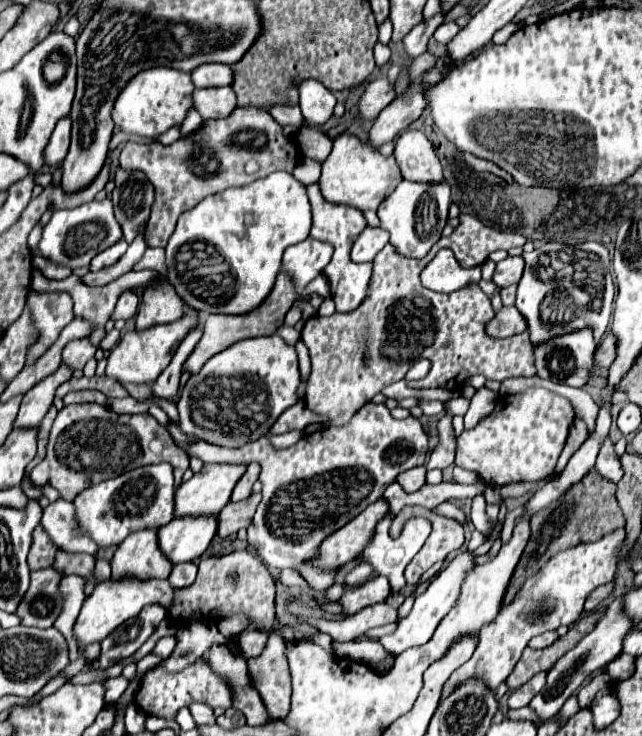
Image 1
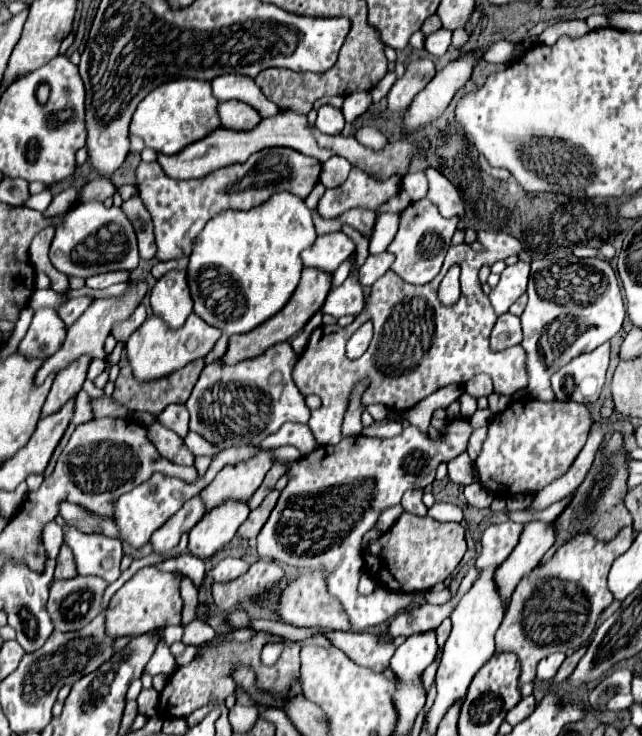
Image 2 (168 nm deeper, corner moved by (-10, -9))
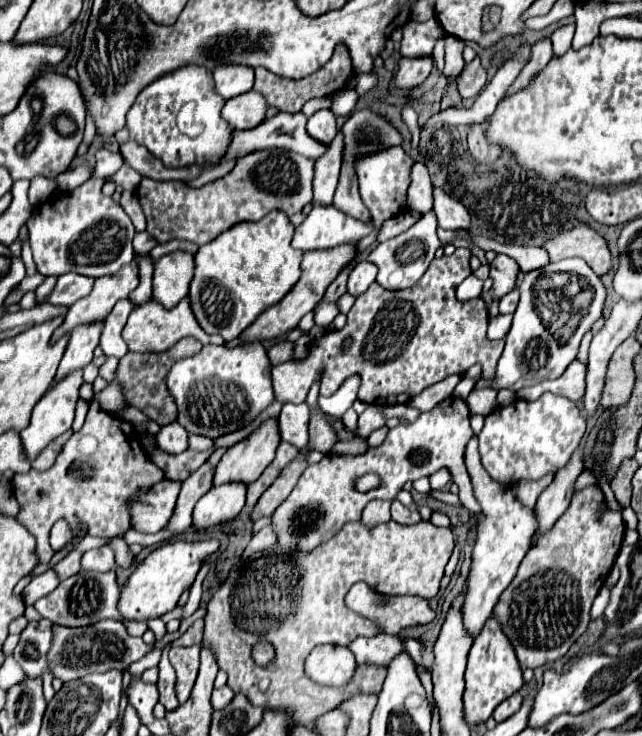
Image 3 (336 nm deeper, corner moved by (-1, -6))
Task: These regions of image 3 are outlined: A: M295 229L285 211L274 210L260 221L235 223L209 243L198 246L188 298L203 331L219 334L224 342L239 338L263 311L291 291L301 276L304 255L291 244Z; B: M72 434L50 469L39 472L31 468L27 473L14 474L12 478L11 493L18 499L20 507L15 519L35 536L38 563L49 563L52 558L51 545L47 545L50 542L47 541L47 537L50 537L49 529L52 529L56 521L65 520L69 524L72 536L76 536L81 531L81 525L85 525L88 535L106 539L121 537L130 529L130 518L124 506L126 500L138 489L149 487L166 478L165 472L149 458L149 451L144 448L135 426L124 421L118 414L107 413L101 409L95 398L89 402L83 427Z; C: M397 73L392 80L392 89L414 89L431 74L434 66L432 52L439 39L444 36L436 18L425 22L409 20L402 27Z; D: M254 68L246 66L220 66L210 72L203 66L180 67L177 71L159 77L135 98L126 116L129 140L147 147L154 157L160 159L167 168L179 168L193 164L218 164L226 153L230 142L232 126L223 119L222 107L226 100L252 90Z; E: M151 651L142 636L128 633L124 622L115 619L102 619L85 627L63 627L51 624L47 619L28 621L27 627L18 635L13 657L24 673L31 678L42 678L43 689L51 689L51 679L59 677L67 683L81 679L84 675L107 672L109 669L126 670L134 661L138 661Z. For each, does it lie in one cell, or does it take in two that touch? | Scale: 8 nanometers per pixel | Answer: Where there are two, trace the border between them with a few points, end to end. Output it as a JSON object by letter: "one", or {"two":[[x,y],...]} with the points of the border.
{"A":"one","B":"one","C":{"two":[[399,56],[415,57],[431,56]]},"D":{"two":[[212,72],[211,81],[213,89],[225,100]]},"E":{"two":[[52,624],[49,648],[45,658],[47,669],[54,677]]}}

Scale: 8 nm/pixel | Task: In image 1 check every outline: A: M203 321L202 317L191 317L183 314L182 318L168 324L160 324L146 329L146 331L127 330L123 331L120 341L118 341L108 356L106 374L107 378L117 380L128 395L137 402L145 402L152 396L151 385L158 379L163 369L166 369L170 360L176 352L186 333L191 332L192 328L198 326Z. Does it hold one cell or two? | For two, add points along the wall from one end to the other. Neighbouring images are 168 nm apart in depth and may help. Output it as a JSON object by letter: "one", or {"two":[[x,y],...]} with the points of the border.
{"A":{"two":[[122,384],[134,382],[150,386]]}}

